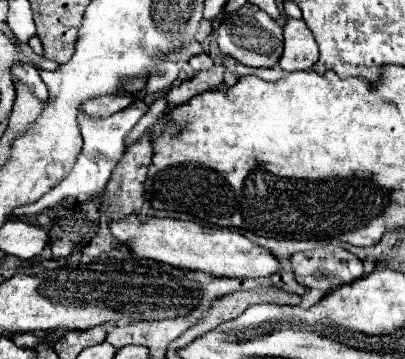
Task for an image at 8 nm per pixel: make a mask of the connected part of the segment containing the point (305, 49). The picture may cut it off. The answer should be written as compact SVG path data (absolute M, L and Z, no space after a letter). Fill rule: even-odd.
M287 20L285 24L285 50L279 60L279 68L285 72L309 70L317 58L317 42L303 20Z

